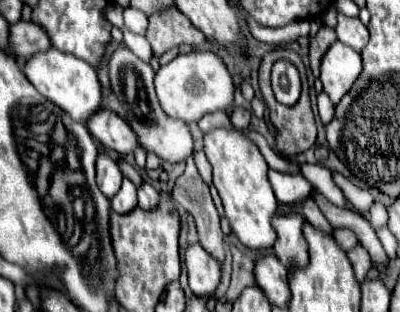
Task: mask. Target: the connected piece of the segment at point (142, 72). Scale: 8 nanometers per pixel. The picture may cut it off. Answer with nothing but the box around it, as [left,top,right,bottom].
[108,47,194,165]

